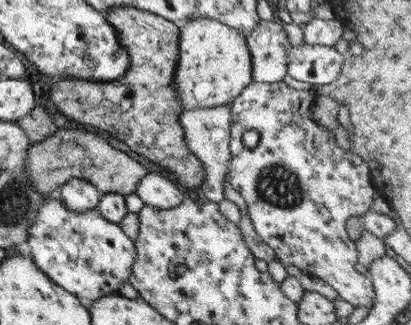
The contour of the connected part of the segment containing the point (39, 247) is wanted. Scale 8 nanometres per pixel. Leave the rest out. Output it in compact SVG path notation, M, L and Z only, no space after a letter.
M48 194L42 196L34 223L30 225L26 242L21 247L32 258L36 269L54 284L77 299L87 298L92 301L101 296L117 294L118 287L129 279L130 268L135 259L134 242L121 231L117 223L108 222L95 208L82 213L70 211L60 199L49 198Z

